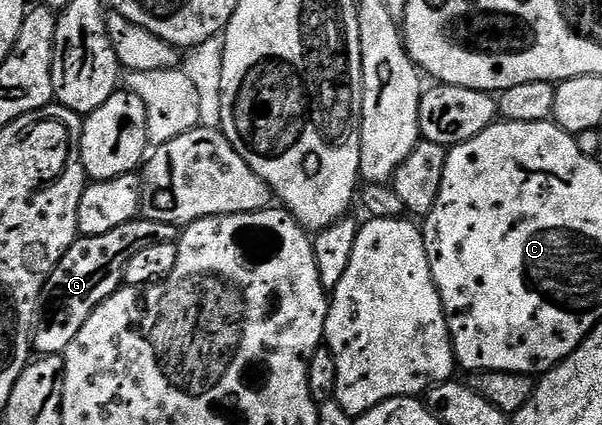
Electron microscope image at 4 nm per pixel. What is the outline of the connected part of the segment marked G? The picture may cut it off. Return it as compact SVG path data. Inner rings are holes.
M137 217L126 225L118 225L118 229L110 229L110 233L77 238L42 289L32 333L33 348L40 355L63 355L70 341L78 337L78 329L86 325L90 313L94 313L96 307L105 306L119 292L116 290L124 283L124 270L132 254L146 245L169 242L173 238L172 231L169 224Z

